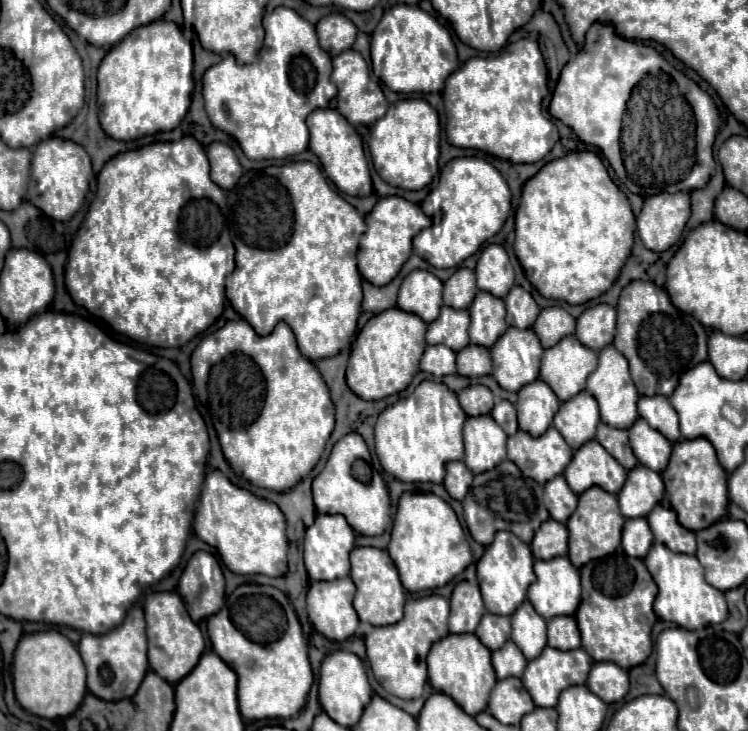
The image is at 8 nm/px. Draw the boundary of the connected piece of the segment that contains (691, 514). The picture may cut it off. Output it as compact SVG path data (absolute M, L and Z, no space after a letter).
M706 438L676 442L668 468L662 472L662 480L666 482L666 494L678 514L678 522L688 530L702 530L702 526L710 526L710 522L726 516L726 470L718 464L716 452Z

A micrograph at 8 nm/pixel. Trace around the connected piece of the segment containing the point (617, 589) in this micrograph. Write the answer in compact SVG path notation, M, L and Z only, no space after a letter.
M622 548L614 554L592 560L580 568L582 602L576 610L576 622L582 636L582 648L592 660L610 660L624 670L642 664L652 652L650 632L656 622L652 602L658 588L640 558L630 558Z

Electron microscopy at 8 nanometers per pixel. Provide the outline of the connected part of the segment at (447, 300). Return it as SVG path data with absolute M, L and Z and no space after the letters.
M458 268L446 282L444 282L444 304L454 308L468 308L478 292L474 282L474 272L468 268Z

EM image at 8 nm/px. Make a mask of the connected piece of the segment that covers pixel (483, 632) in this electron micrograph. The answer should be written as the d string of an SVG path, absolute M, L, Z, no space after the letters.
M486 612L474 634L484 646L488 646L490 650L498 650L498 646L502 646L506 638L510 638L510 618Z

